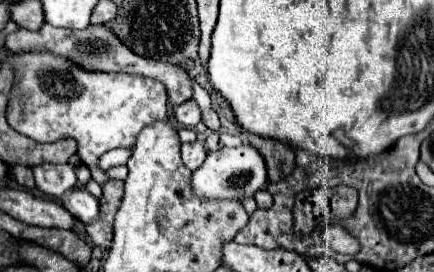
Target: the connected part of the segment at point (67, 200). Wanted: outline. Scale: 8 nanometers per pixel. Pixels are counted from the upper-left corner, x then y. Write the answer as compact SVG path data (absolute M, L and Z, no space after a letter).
M74 187L74 189L70 189L70 193L64 193L62 203L84 225L92 223L98 217L98 207L100 207L98 199L92 193L88 193L84 187L82 189Z

